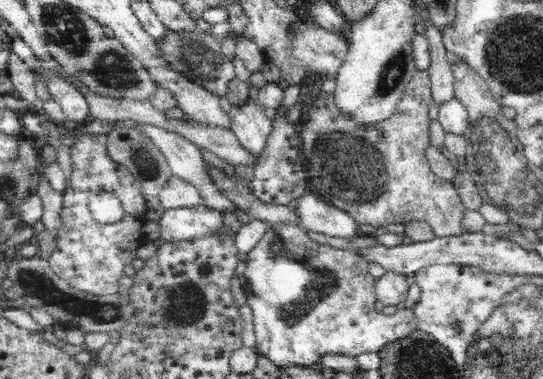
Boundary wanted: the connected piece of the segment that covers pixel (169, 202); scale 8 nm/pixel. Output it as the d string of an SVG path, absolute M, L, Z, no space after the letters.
M171 178L160 190L159 198L161 206L168 211L204 205L204 201L200 199L199 191L191 183L174 178Z

